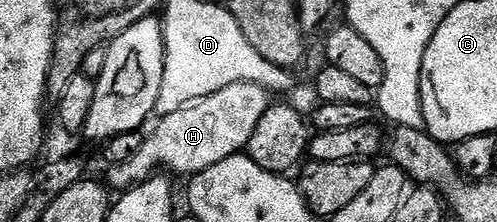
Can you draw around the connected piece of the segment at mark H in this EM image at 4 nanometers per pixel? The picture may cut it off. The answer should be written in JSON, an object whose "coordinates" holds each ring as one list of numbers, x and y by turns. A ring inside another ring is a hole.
{"coordinates":[[236,82,227,84,227,88,219,88,219,92,201,98,191,106,166,114,154,128,153,135,142,141,139,152,135,152,131,160,123,160,123,164,108,167,108,185,114,191,125,192,158,172,174,170,177,174,192,176,211,168,211,164,219,164,219,160,227,160,227,156,242,153,249,145,251,132,255,132,259,120,263,120,270,105,270,91,258,82]]}

